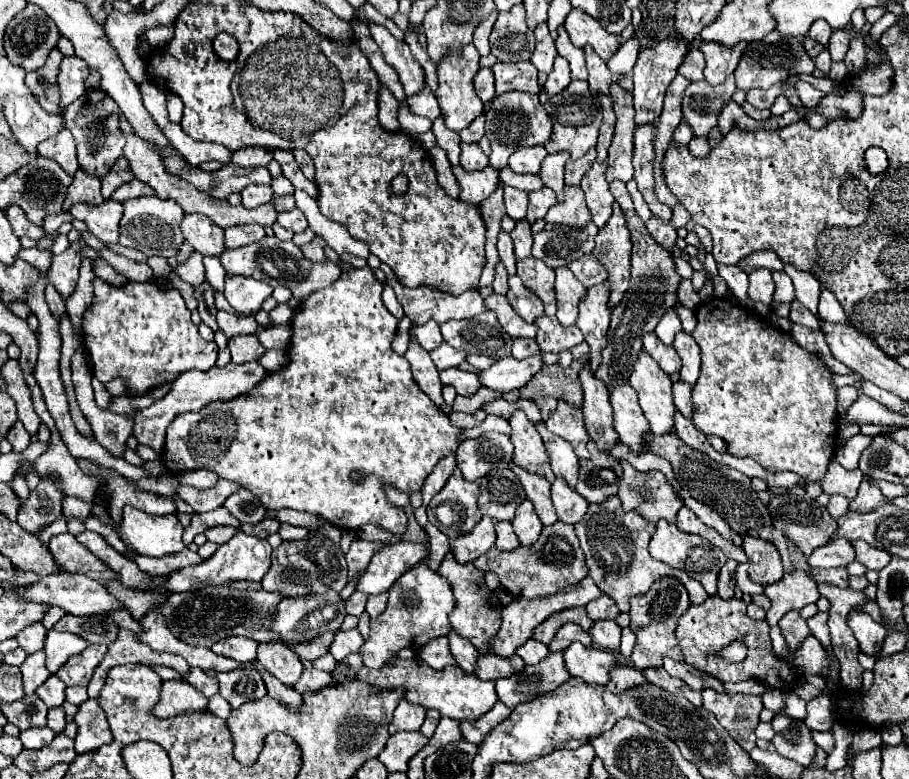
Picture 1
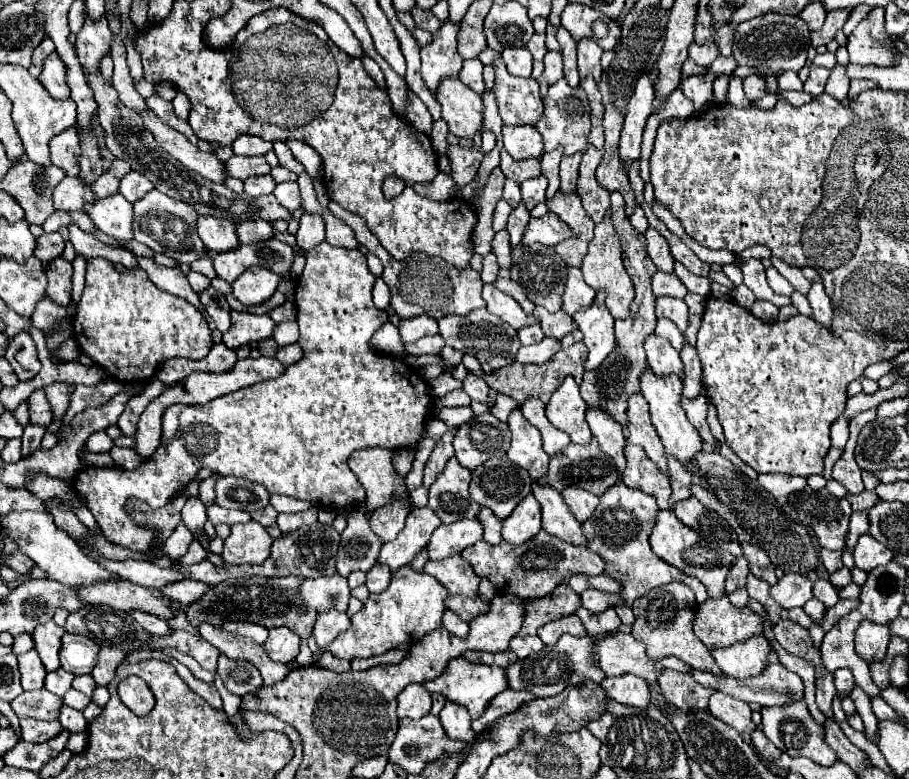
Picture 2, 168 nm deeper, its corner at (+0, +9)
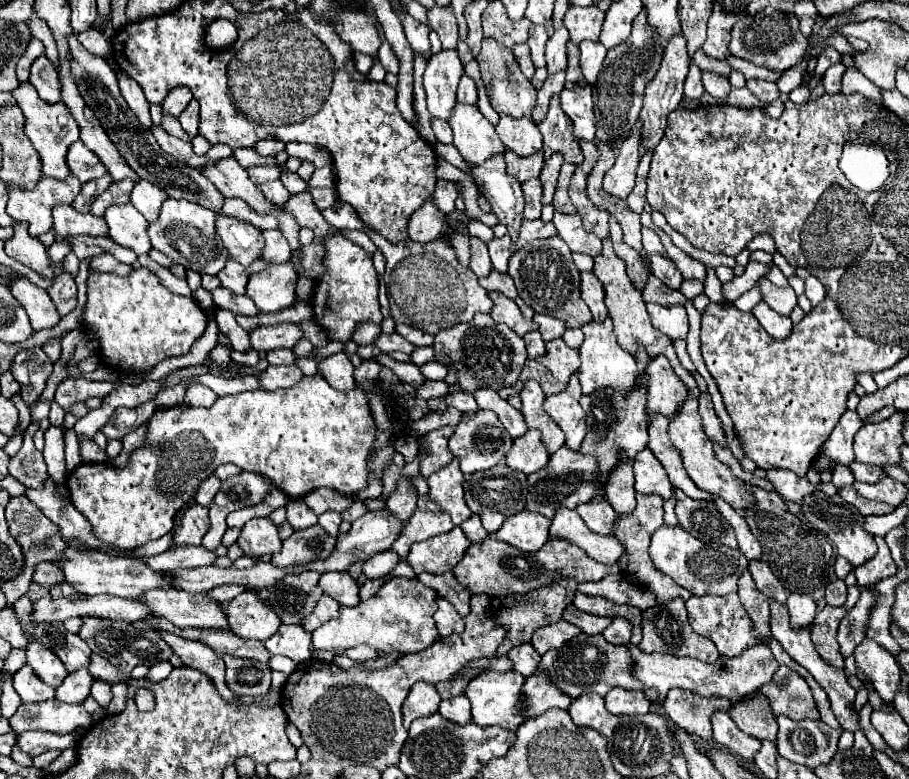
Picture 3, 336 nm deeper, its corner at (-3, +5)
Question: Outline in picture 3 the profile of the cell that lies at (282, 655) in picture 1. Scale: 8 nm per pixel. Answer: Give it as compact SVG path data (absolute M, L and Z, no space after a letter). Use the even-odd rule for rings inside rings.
M280 625L280 629L264 643L272 655L286 655L292 661L310 659L310 633L302 625Z

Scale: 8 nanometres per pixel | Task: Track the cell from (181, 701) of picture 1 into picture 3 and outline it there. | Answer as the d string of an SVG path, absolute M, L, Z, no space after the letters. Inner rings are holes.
M140 687L134 695L134 701L136 701L136 707L138 711L152 711L156 707L156 701L154 701L154 693L146 687Z

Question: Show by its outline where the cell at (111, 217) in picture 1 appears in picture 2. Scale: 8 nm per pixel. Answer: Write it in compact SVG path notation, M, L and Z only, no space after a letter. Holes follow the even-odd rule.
M121 193L87 205L87 215L91 217L97 229L115 237L117 241L133 239L133 229L131 229L133 205Z

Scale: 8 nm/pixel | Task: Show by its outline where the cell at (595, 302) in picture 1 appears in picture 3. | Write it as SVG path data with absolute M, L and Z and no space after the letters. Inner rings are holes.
M586 323L582 327L584 331L584 343L578 349L580 351L580 359L582 359L582 367L578 373L578 379L582 383L582 393L592 393L596 389L604 389L604 387L612 387L620 393L628 393L630 387L634 385L634 375L638 373L636 361L630 353L626 353L626 349L622 349L614 337L612 331L612 323Z

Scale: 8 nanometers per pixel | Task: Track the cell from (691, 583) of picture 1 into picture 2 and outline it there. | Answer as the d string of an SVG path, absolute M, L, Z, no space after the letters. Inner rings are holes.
M615 483L601 497L599 507L595 509L595 517L591 517L591 521L583 523L583 533L587 533L587 539L591 539L589 549L595 551L597 555L601 555L601 559L607 563L605 573L609 577L615 577L617 581L621 581L621 585L623 585L621 595L627 601L627 605L633 605L635 599L645 597L651 589L657 589L671 581L689 585L697 597L697 603L705 603L707 591L703 589L701 581L695 581L693 577L687 577L679 569L673 569L673 565L663 563L651 551L649 535L655 525L657 511L659 511L659 507L655 503L655 497L651 497L639 489L631 489L625 483Z

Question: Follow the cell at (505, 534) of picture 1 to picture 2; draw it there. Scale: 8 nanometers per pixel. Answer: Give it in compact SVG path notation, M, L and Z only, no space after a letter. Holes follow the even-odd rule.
M481 507L481 509L479 509L477 519L479 519L479 523L483 525L483 539L485 539L487 543L491 543L491 545L497 545L497 543L501 541L501 523L503 523L503 521L499 521L499 519L491 513L491 509L487 509L487 507Z

